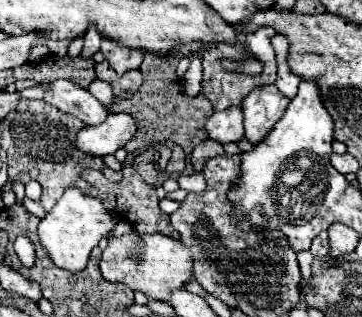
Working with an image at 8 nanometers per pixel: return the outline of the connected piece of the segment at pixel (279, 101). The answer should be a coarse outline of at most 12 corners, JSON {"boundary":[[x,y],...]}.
{"boundary":[[255,87],[241,103],[245,137],[257,145],[283,117],[289,99]]}

